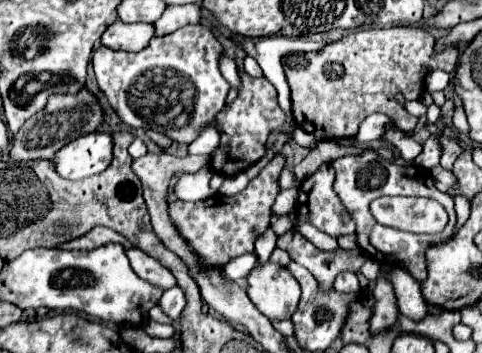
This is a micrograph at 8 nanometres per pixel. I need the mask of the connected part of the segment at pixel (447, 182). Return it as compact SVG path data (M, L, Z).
M436 166L434 170L430 170L430 174L432 174L436 186L438 186L442 192L448 192L450 188L454 188L454 186L458 184L456 176L454 176L450 170L442 168L442 166Z

